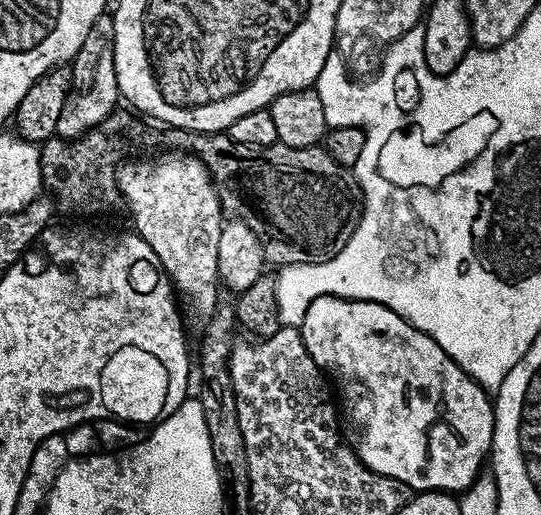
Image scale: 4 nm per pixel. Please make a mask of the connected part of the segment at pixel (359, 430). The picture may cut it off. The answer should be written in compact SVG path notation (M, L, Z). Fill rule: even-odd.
M322 295L307 306L307 312L301 324L305 349L309 349L309 357L324 376L339 390L338 402L341 404L341 427L345 432L346 442L355 450L355 456L365 464L369 470L378 475L401 481L411 487L412 492L445 491L448 493L462 493L473 485L485 467L485 460L491 450L491 438L495 432L495 408L488 392L480 387L475 380L469 378L459 365L447 356L445 349L437 345L426 333L417 330L407 319L402 319L393 309L380 303L371 303L367 299L342 299L336 295Z

